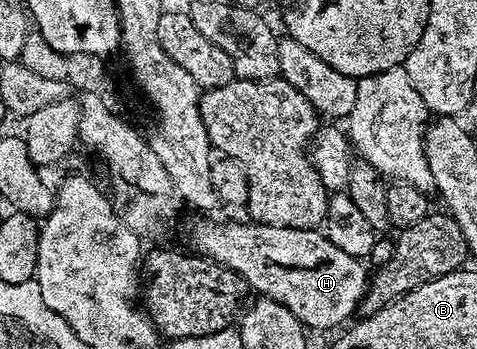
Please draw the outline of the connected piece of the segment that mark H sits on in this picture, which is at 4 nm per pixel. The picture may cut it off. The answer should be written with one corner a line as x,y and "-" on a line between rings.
200,221
188,229
191,248
199,256
230,267
230,271
247,283
249,290
256,292
257,289
260,297
282,303
309,330
343,326
349,320
347,317
359,310
370,280
369,274
364,274
360,266
363,264
357,258
346,255
346,251
338,251
338,247
334,247
319,228
247,224
240,221

